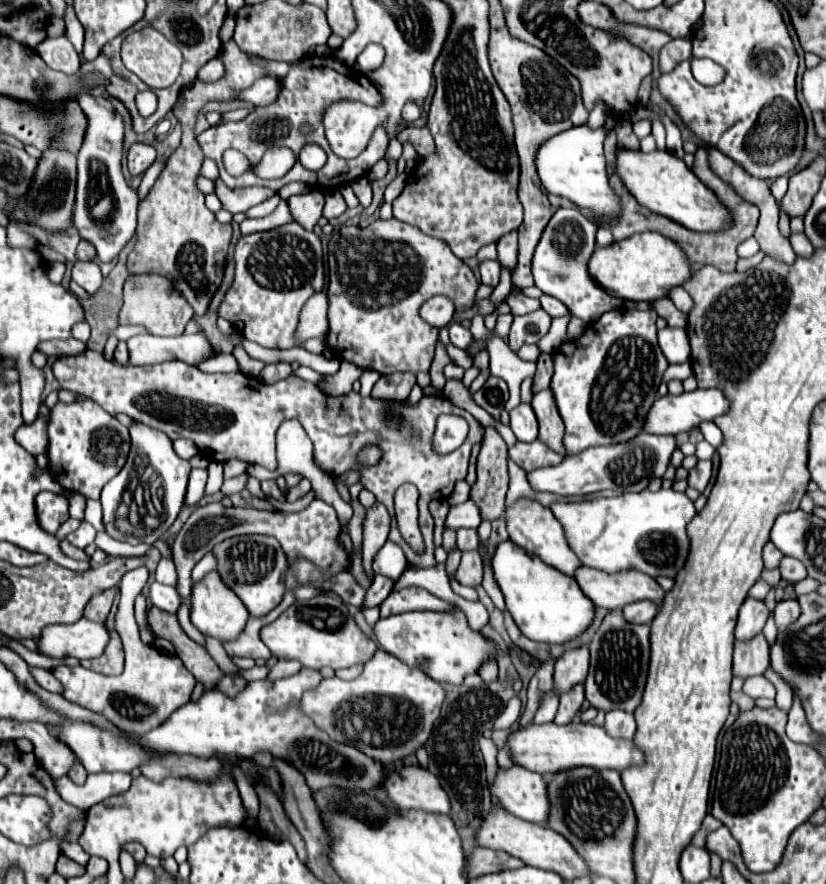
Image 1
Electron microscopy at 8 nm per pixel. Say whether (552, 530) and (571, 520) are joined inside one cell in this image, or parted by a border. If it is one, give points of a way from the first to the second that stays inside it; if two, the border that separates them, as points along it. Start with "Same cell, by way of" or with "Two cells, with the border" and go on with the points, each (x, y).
Two cells, with the border (550, 508), (554, 517), (562, 524), (566, 541), (569, 543), (570, 549), (581, 560), (582, 565)

